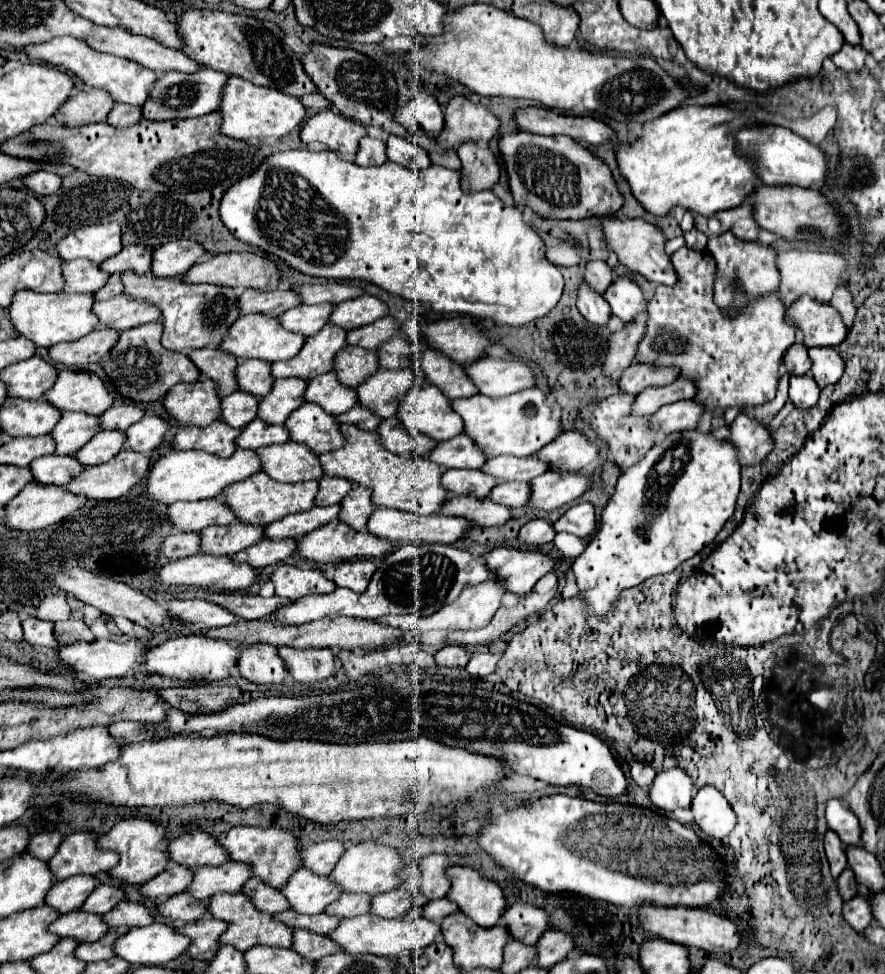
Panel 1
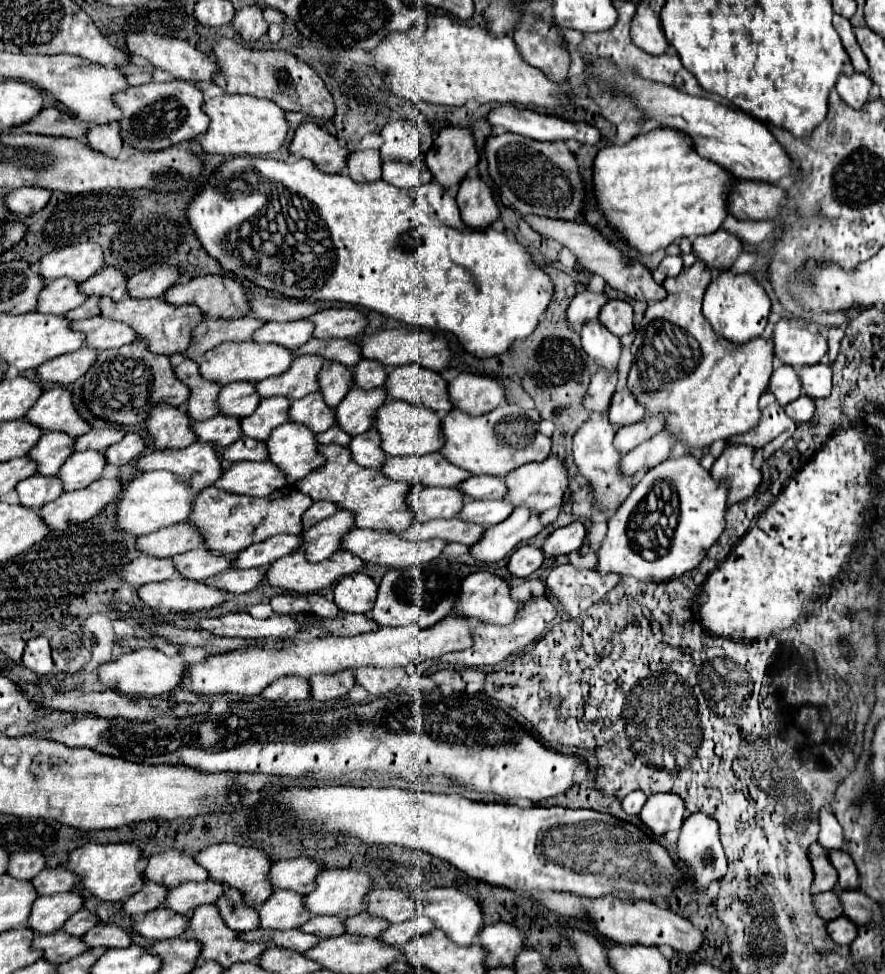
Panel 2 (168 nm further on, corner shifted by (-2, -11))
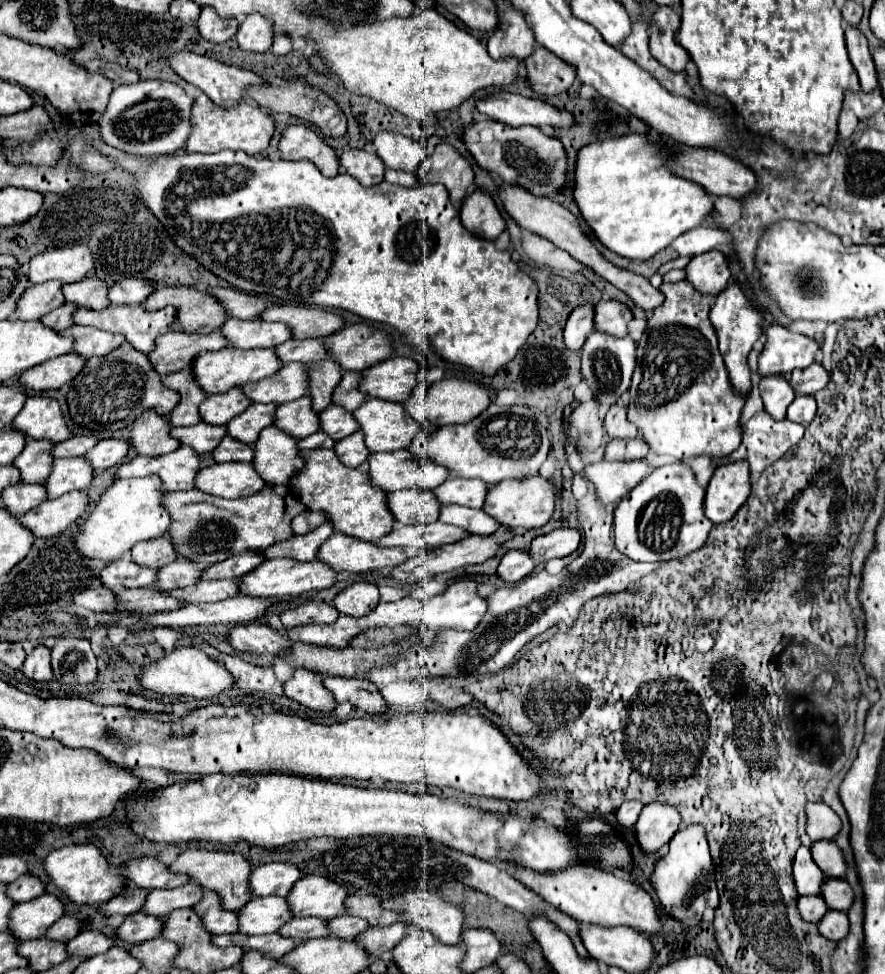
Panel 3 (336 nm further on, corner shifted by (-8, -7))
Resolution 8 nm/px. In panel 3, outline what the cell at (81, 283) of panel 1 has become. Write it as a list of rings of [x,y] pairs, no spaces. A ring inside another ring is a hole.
[[[46,281],[40,285],[30,285],[24,291],[24,297],[20,297],[20,307],[12,317],[22,321],[40,319],[60,305],[64,305],[62,281]]]

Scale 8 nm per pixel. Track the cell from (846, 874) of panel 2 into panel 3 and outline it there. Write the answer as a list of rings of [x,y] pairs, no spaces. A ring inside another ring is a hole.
[[[816,841],[816,843],[812,843],[812,857],[814,857],[816,865],[828,877],[836,877],[836,879],[846,877],[844,855],[834,841]]]

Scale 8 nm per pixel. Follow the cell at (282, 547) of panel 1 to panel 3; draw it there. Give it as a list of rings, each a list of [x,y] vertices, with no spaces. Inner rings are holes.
[[[216,579],[216,581],[200,581],[184,589],[172,589],[170,595],[184,599],[188,603],[208,603],[234,597],[238,595],[238,591],[240,591],[240,579]]]

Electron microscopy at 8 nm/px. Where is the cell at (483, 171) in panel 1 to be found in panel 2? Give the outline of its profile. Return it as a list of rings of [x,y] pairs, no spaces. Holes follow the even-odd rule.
[[[464,179],[456,195],[456,203],[460,207],[462,221],[470,229],[486,229],[500,217],[492,189],[482,179]]]

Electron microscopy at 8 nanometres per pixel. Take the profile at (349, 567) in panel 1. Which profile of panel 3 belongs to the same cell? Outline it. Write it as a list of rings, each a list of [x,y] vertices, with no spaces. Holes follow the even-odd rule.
[[[358,581],[334,597],[334,607],[342,615],[364,617],[378,605],[378,599],[380,599],[380,595],[378,595],[378,587],[374,583]]]

